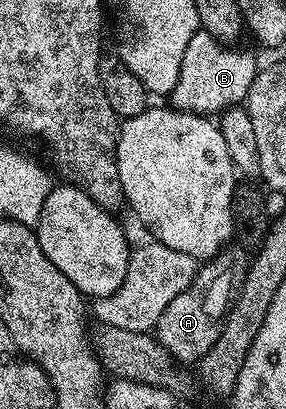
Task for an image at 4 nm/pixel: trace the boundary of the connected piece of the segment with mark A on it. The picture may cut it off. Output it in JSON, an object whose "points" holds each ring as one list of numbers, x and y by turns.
{"points":[[230,246,205,261,194,275,194,281,184,290,184,294,176,294,172,302,160,314,156,325,156,339,162,343,179,364,193,365,202,359,208,350,212,350,212,342,220,338,220,330,230,311,232,297,236,292,236,276,234,268,241,269,243,253,237,247]]}

